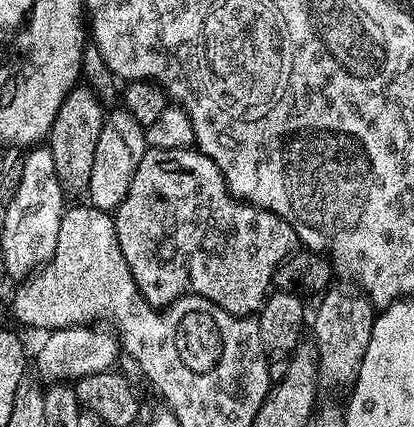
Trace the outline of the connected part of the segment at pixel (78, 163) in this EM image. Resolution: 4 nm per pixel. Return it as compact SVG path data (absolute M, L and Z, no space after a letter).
M76 86L71 89L61 102L61 110L57 110L57 118L53 118L53 126L49 133L49 147L56 170L64 189L82 193L89 182L93 165L93 154L96 153L97 140L105 117L103 104L95 97L91 88Z

